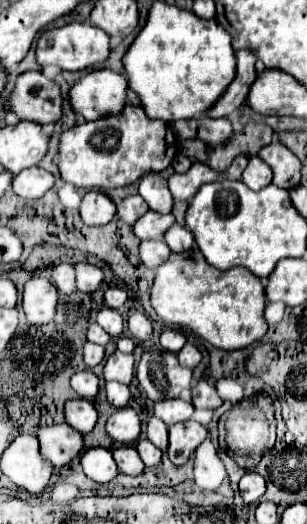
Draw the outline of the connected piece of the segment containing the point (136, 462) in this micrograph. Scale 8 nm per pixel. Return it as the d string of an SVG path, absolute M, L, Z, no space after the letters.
M122 445L122 447L114 449L112 455L114 455L114 461L122 473L134 477L134 475L140 475L144 471L142 459L138 457L138 451L132 445Z

